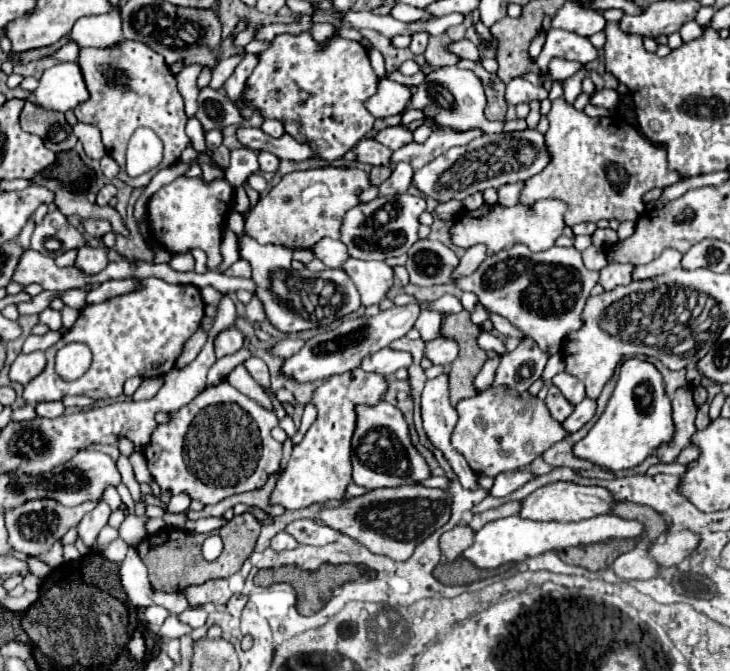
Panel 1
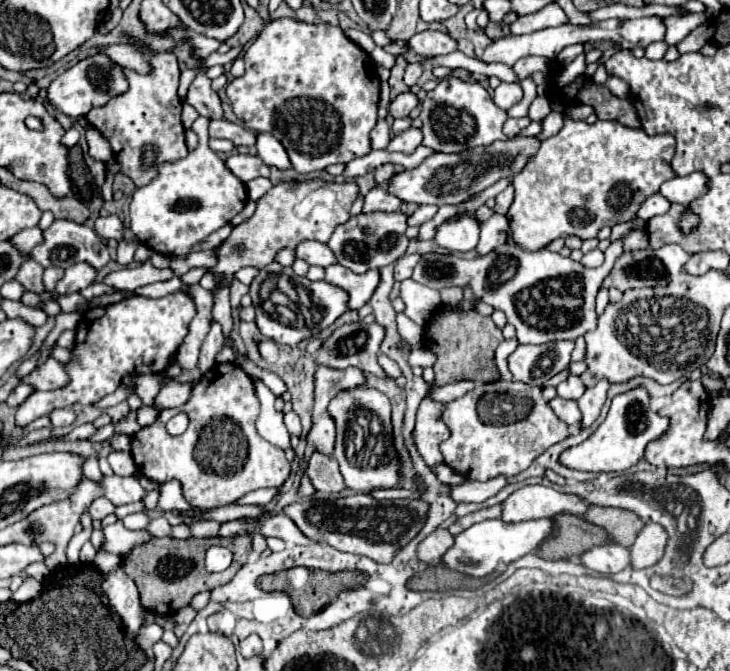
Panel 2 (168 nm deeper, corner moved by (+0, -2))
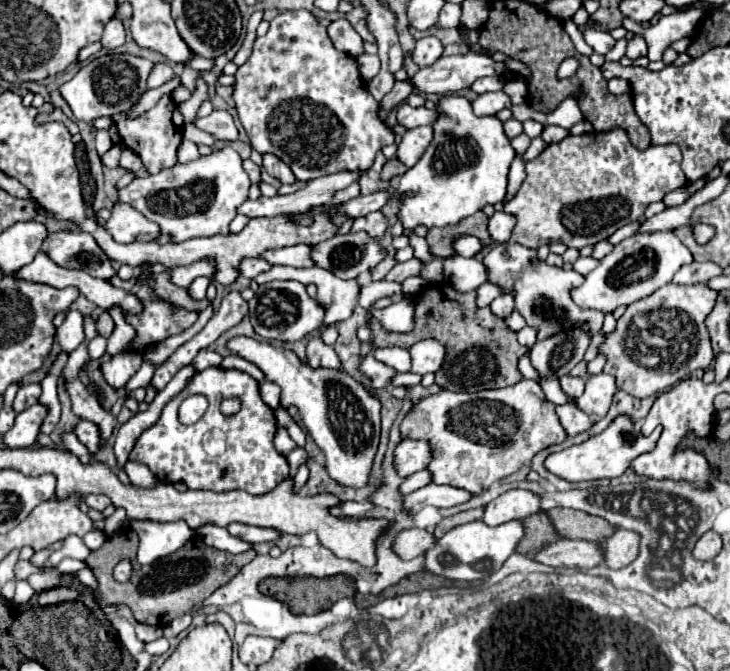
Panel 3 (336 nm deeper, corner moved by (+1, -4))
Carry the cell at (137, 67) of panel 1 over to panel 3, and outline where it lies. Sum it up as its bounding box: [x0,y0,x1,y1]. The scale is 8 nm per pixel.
[110,94,184,174]

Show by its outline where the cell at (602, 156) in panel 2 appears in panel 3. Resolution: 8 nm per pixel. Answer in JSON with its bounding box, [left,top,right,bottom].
[504,128,686,248]

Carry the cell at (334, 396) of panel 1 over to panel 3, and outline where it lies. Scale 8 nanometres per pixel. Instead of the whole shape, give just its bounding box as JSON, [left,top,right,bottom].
[306,336,342,370]

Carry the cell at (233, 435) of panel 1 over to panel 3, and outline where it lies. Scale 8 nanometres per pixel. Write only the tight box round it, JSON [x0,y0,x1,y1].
[130,368,288,494]

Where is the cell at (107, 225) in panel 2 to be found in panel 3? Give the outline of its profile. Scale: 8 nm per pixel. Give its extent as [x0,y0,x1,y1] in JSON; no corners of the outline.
[104,202,160,244]

